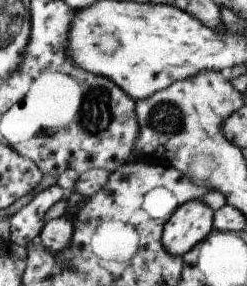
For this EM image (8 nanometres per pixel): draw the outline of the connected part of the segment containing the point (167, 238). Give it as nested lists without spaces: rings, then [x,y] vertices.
[[[188,200],[165,223],[161,242],[173,256],[183,256],[214,229],[213,209],[202,200]]]

